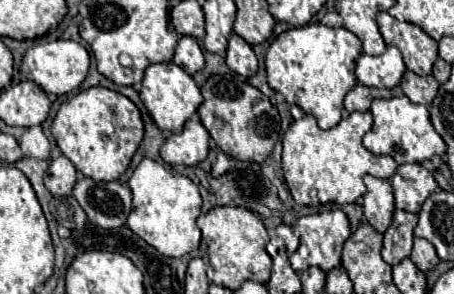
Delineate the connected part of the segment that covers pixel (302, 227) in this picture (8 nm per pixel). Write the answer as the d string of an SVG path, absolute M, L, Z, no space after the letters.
M331 210L331 212L323 212L323 214L301 216L297 220L295 228L299 232L300 245L293 254L289 255L289 262L296 272L306 270L311 266L321 268L323 272L329 272L331 268L341 264L343 244L351 234L349 218L343 210Z

